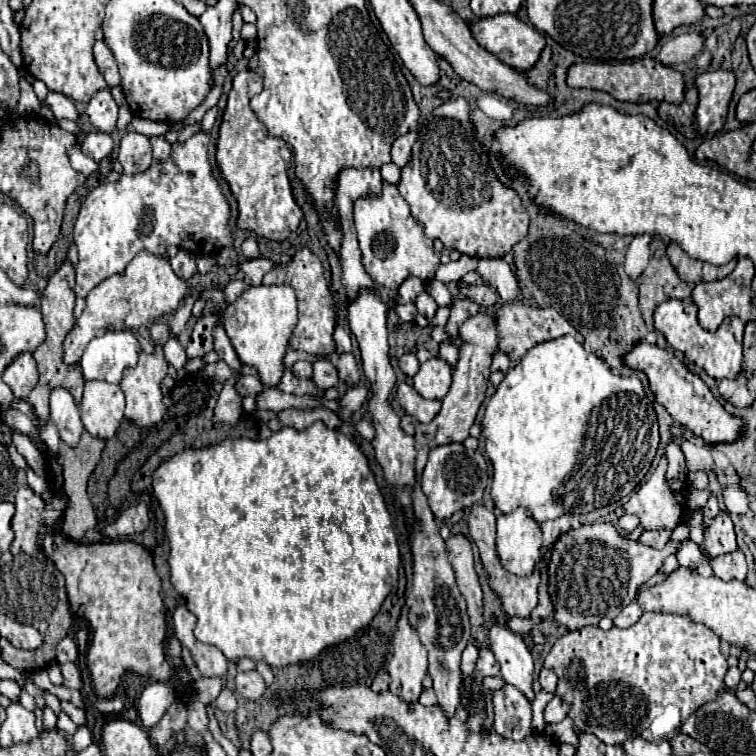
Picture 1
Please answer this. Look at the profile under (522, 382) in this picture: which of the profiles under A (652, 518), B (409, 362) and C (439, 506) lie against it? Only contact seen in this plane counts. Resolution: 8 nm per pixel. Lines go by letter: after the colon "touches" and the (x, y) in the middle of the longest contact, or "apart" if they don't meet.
A: touches (636, 487)
B: apart
C: touches (489, 467)

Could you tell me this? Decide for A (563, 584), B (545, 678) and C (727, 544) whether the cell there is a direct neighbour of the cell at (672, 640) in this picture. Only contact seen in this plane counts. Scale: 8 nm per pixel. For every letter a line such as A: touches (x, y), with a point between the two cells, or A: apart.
A: touches (583, 626)
B: touches (555, 675)
C: apart

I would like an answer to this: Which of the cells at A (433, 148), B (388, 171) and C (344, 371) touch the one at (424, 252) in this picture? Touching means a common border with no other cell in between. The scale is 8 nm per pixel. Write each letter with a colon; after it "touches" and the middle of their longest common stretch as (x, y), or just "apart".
A: touches (412, 215)
B: touches (389, 183)
C: apart

